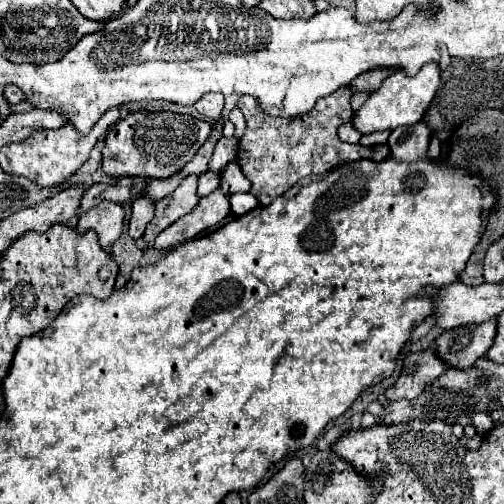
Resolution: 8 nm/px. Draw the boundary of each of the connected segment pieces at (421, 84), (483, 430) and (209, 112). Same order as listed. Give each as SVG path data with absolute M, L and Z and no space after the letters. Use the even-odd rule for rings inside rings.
M427 63L421 67L421 71L413 77L405 75L405 71L395 71L389 75L377 91L371 93L371 97L363 103L363 107L353 115L353 123L361 133L371 131L383 131L383 129L395 129L401 125L413 125L423 119L429 103L435 97L435 91L441 83L441 67L437 63Z
M473 412L470 419L478 434L484 436L493 427L491 416L487 412Z
M207 93L195 103L195 107L199 113L207 117L207 121L215 121L223 111L223 103L225 103L225 97L221 93Z

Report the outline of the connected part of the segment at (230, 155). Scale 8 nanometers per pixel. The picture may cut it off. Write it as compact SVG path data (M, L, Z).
M221 137L215 145L215 153L211 157L211 163L209 163L209 169L213 171L221 171L227 163L233 163L235 161L235 149L237 149L237 141L235 139L227 139L227 137Z

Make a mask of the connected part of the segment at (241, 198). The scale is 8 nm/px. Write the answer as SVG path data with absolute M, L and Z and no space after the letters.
M235 193L235 195L229 195L229 203L231 203L231 213L237 215L237 217L259 205L257 199L251 193Z

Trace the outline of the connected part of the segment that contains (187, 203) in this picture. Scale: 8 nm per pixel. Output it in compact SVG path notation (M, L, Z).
M189 175L181 181L181 185L167 197L155 203L155 217L149 221L143 241L153 243L155 235L175 223L179 217L191 213L199 203L197 195L197 175Z

